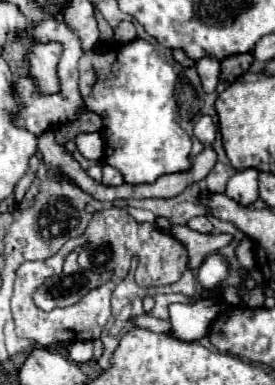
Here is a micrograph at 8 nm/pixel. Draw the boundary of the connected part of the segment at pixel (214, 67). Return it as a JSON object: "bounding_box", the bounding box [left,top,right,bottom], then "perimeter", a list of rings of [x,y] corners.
{"bounding_box":[196,56,220,92],"perimeter":[[[206,56],[206,58],[196,62],[196,70],[200,74],[204,90],[206,92],[214,92],[216,84],[218,84],[218,78],[220,78],[220,60]]]}

